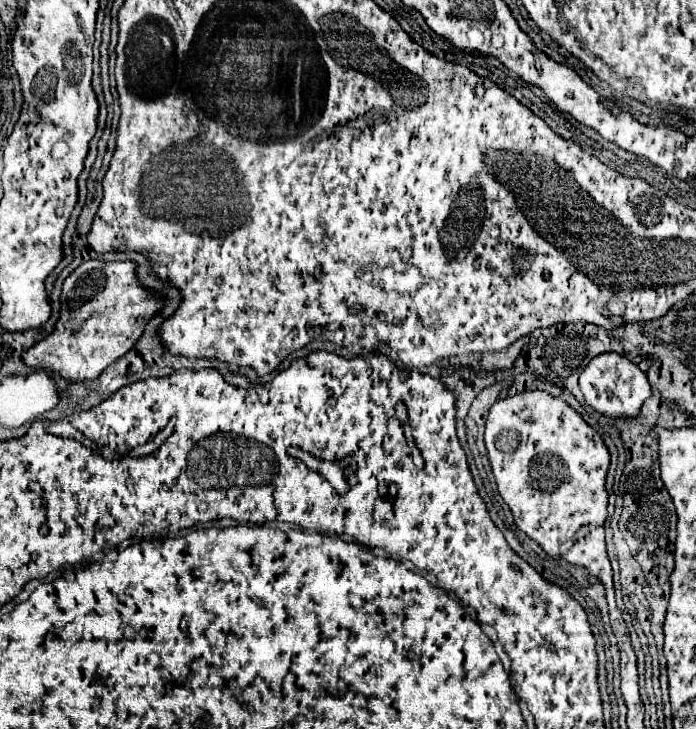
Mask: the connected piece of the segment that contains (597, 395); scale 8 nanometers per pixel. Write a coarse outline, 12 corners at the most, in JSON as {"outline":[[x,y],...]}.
{"outline":[[615,352],[579,376],[585,402],[609,418],[637,418],[651,396],[639,366]]}

